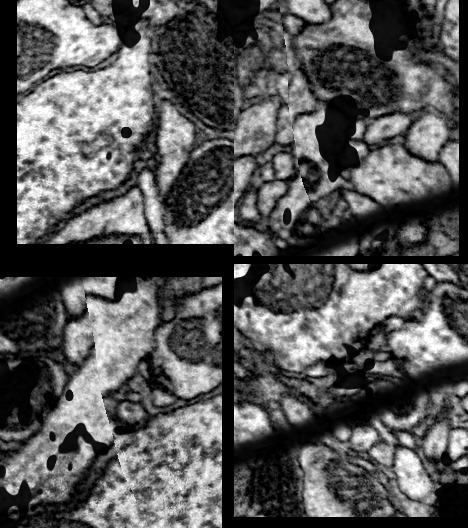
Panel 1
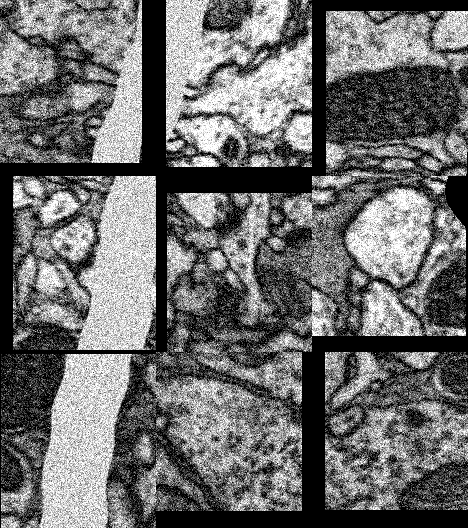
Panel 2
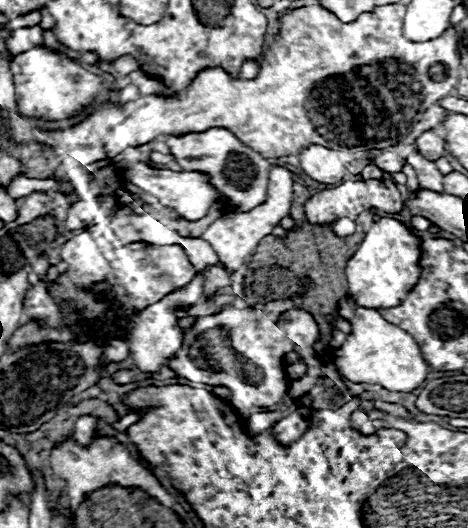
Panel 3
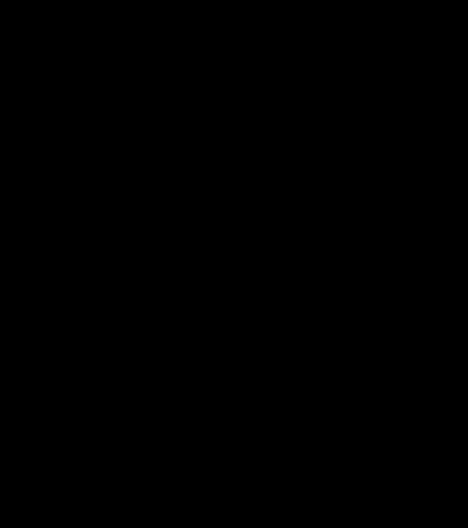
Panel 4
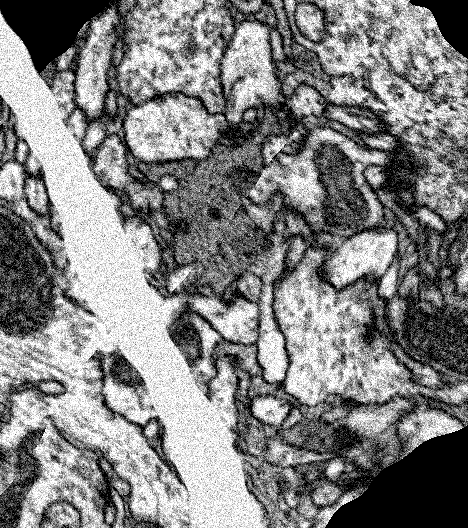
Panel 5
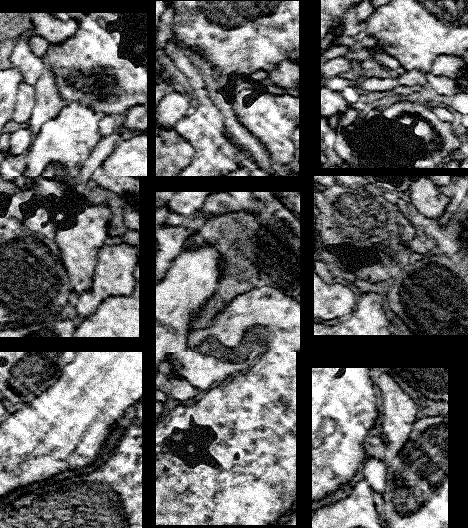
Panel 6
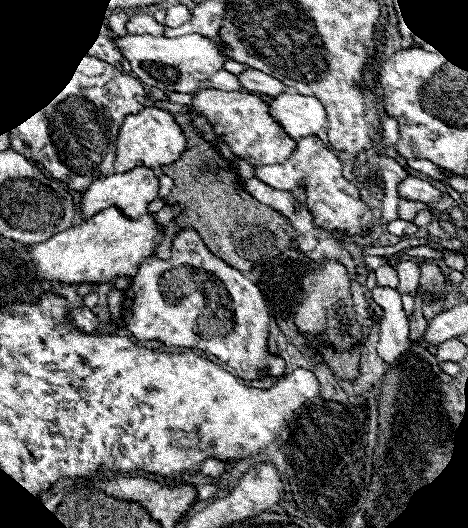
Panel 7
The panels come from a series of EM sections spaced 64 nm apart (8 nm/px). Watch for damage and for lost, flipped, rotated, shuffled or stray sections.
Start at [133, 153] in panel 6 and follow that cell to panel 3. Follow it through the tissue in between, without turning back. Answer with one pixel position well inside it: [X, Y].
[349, 199]

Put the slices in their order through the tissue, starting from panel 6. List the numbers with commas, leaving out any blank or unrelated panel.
6, 1, 7, 2, 3, 5

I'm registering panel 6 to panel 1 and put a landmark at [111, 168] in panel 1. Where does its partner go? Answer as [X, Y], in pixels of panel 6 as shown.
[335, 456]

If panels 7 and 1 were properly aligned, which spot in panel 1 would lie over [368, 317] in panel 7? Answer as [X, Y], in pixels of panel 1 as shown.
[368, 466]

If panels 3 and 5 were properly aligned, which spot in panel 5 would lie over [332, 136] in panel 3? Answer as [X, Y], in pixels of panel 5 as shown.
[43, 290]

